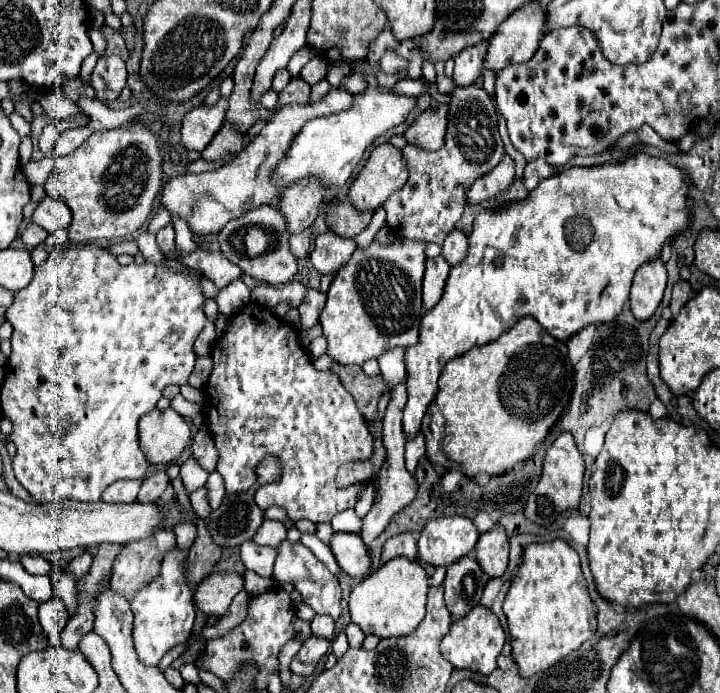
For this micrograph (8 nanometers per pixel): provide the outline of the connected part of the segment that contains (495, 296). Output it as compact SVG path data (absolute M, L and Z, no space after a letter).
M639 151L639 153L631 155L625 161L611 161L611 163L605 163L601 167L589 167L589 169L587 167L569 167L569 169L563 169L561 173L555 173L549 179L543 179L525 199L515 201L515 203L511 203L507 207L501 207L501 209L485 209L485 211L481 211L473 221L473 231L469 235L469 253L467 253L467 257L461 261L459 267L457 265L451 267L451 273L449 273L449 279L445 283L445 291L443 291L441 301L421 321L419 343L409 347L407 353L405 353L405 369L407 369L407 405L405 405L405 415L403 415L405 437L415 439L417 433L421 431L421 419L423 419L429 403L435 399L437 379L439 379L443 367L451 359L455 359L459 355L465 355L473 347L483 347L483 345L489 345L489 343L497 341L521 317L529 315L529 317L537 319L555 339L561 339L561 341L569 339L571 335L575 335L577 331L581 331L589 323L613 321L629 301L629 287L631 287L631 281L633 281L633 275L635 275L637 267L643 265L647 259L657 257L663 243L669 241L671 237L675 237L677 233L681 233L687 227L687 223L689 223L687 189L689 189L689 179L675 165L669 165L665 159L653 159L653 157Z

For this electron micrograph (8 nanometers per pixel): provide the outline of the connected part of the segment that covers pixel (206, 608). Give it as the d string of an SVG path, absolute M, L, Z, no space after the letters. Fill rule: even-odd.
M223 571L207 577L195 593L195 601L199 609L209 615L225 615L227 607L231 605L233 597L243 589L243 575L237 571Z

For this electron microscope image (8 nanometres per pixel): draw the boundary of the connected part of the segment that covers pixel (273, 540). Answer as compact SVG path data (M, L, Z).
M265 519L263 525L257 529L253 541L257 545L269 545L269 547L277 547L283 539L287 537L287 531L285 527L279 523L279 521L271 521L271 519Z

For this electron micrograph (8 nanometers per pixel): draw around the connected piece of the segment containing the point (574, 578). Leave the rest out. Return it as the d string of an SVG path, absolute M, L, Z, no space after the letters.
M563 539L533 543L523 553L523 563L513 577L513 583L505 595L503 613L509 625L509 637L513 647L513 659L519 665L521 677L531 677L539 671L545 671L565 659L569 653L581 647L587 639L591 639L597 631L597 607L589 597L589 589L583 581L581 563L577 551Z

